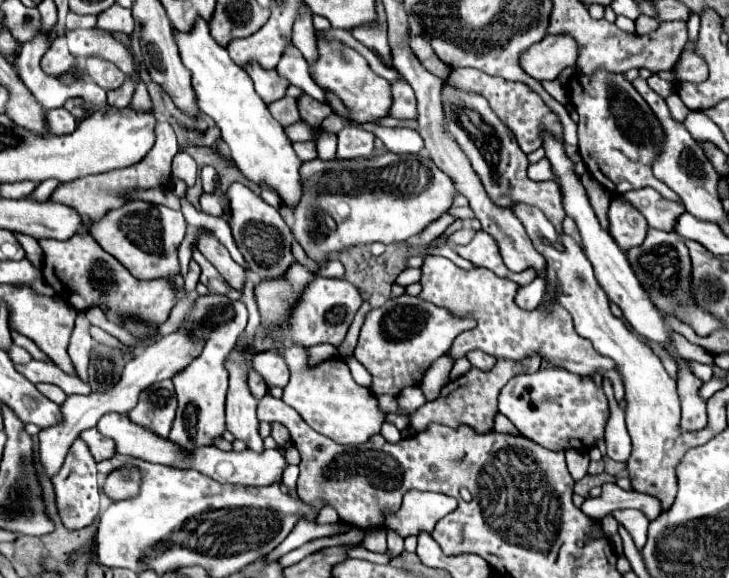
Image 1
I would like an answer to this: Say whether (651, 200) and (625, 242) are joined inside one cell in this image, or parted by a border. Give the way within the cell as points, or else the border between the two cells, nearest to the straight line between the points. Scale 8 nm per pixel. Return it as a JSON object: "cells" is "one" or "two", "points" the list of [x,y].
{"cells":"two","points":[[617,197],[621,198],[622,202],[628,203],[628,206],[633,206],[634,210],[640,211],[643,214],[643,217],[647,220],[648,227]]}

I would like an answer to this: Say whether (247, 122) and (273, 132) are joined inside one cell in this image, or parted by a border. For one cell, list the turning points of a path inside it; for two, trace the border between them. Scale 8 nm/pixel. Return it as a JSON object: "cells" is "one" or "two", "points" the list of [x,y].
{"cells":"one","points":[[260,130]]}

